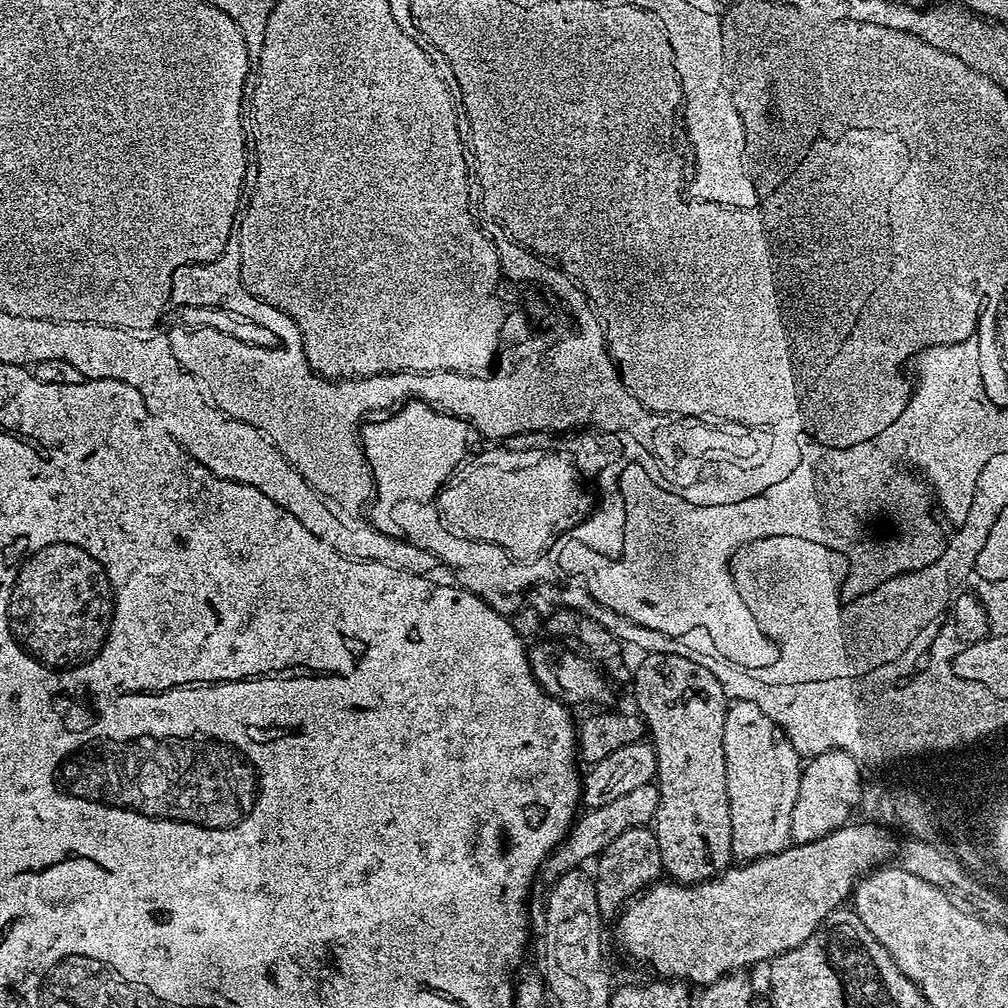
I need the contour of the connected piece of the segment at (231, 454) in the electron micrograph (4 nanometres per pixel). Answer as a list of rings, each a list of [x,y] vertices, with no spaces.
[[[178,380],[166,382],[166,390],[160,398],[160,417],[164,429],[186,449],[206,470],[218,474],[218,478],[233,480],[246,486],[254,486],[254,490],[262,490],[270,502],[287,508],[314,538],[326,542],[336,552],[348,552],[353,556],[384,557],[395,561],[396,564],[412,568],[412,547],[406,540],[399,540],[393,536],[378,536],[375,532],[360,528],[358,532],[344,528],[337,523],[334,516],[324,516],[324,508],[320,510],[319,497],[304,487],[303,480],[292,472],[291,468],[285,467],[283,460],[272,448],[253,432],[253,429],[243,424],[228,423],[228,420],[220,420],[204,400],[200,400],[200,392],[196,392],[196,384]]]

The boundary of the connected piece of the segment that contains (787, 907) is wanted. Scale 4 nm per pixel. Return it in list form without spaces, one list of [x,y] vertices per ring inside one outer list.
[[[849,822],[843,828],[835,828],[829,836],[818,838],[809,844],[792,844],[784,852],[773,856],[761,856],[715,876],[701,884],[657,882],[640,893],[619,913],[616,936],[620,944],[636,960],[645,960],[660,978],[683,980],[689,985],[707,986],[718,982],[733,970],[751,969],[751,964],[763,965],[775,956],[794,950],[830,913],[841,907],[843,900],[851,897],[858,881],[869,872],[887,865],[898,848],[898,840],[887,827],[879,823],[856,824]]]

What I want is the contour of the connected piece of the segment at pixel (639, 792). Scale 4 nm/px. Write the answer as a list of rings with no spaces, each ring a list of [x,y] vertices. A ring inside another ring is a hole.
[[[655,783],[646,786],[638,786],[619,798],[614,798],[606,806],[587,809],[581,813],[572,823],[571,830],[564,837],[558,847],[544,861],[542,874],[550,882],[560,878],[564,873],[579,869],[586,860],[599,857],[606,847],[614,842],[615,838],[624,834],[628,829],[642,828],[651,825],[655,821],[658,802],[660,801],[660,790]]]

